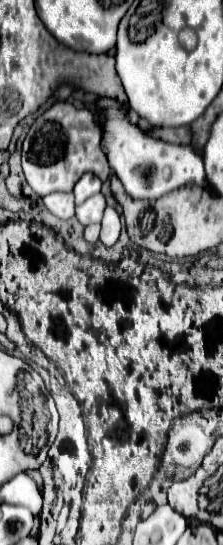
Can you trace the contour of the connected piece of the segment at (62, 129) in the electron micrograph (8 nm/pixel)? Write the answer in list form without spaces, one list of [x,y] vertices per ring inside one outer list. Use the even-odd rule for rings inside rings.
[[[56,102],[48,108],[30,126],[22,146],[22,168],[30,188],[38,196],[46,196],[50,192],[72,192],[74,184],[86,172],[92,172],[106,182],[110,166],[100,146],[100,134],[102,130],[96,124],[94,114],[86,108],[76,108],[68,102]]]

